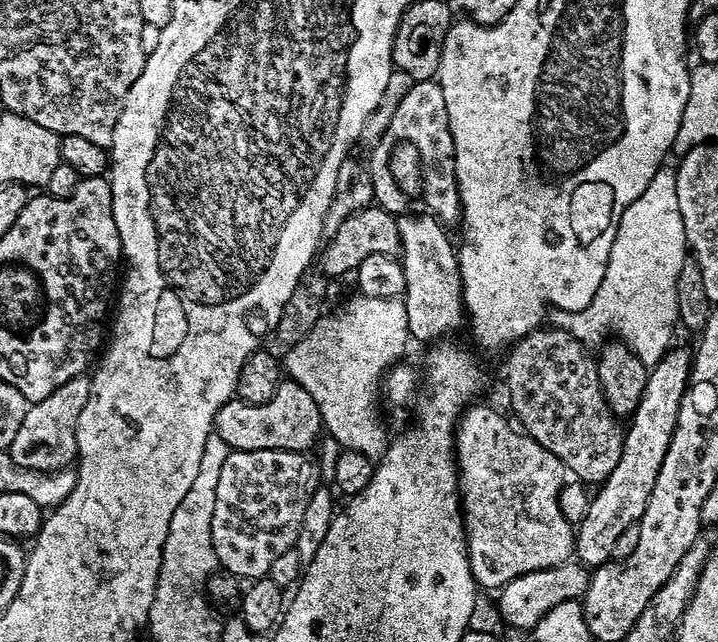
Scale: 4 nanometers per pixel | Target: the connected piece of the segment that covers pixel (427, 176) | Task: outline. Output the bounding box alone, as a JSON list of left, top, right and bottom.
[384,79,460,225]

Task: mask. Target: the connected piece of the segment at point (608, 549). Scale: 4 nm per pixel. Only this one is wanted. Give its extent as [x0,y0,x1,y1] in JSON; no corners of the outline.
[574,414,678,570]

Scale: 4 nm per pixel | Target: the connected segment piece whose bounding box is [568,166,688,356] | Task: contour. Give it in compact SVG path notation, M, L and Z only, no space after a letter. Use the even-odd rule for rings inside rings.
M661 166L655 172L646 190L619 213L615 231L606 272L594 298L581 311L568 312L568 320L592 320L592 346L601 345L609 336L615 336L636 356L640 352L666 354L672 330L678 322L676 286L680 283L684 258L688 256L685 226L678 208L677 176L673 167Z

